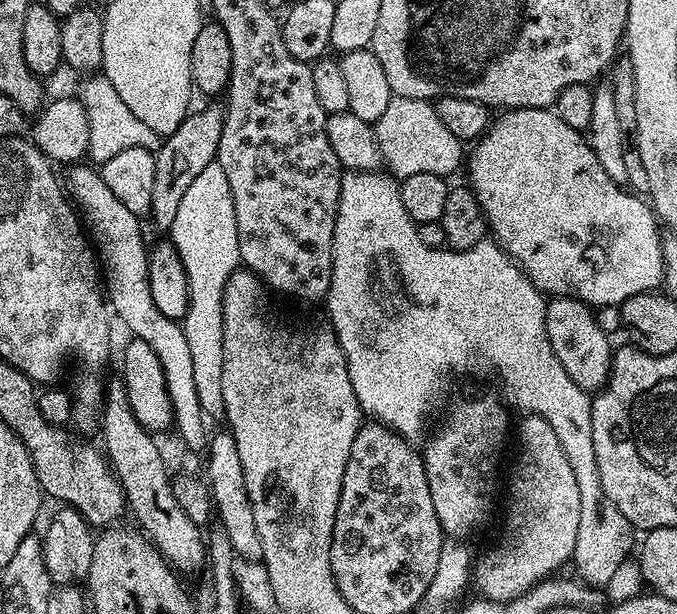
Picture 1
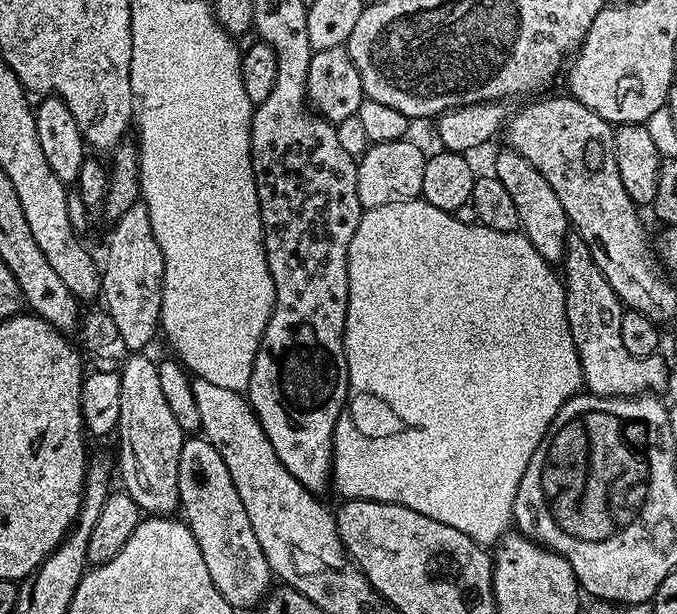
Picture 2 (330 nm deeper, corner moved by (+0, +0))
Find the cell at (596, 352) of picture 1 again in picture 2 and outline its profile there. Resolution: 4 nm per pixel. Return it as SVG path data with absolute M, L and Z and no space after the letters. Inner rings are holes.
M511 150L503 151L497 154L491 171L498 182L502 182L506 190L510 190L510 198L514 198L522 234L532 243L534 250L542 254L544 260L553 266L559 265L564 259L564 247L570 235L566 210L562 210L562 202L558 202L558 194L554 194L550 182L546 182L546 178L542 178L542 174L538 174L538 170L534 170L534 166L530 166L530 162L522 158L522 154Z

